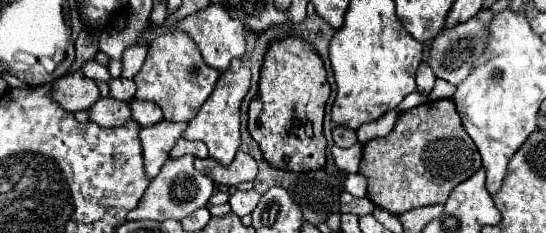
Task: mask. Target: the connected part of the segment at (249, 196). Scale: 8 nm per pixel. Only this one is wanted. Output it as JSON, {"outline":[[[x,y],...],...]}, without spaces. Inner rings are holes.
{"outline":[[[249,189],[249,191],[235,191],[231,193],[231,199],[229,199],[229,205],[231,205],[231,211],[239,217],[243,215],[249,215],[253,209],[255,209],[255,203],[259,201],[259,193],[255,189]]]}

